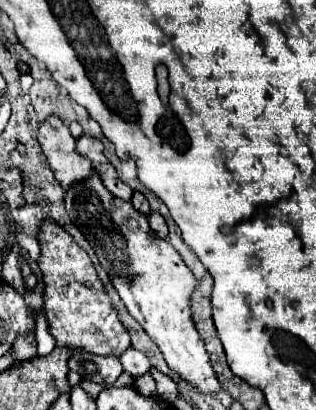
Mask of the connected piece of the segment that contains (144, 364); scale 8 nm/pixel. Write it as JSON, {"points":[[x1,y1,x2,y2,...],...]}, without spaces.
{"points":[[128,348,126,352,122,352,118,358,120,358,120,362,122,362,124,372,132,374,134,378,146,374,146,372,152,368,152,364,150,364,150,360,146,358,146,354,144,354,144,352,138,352,138,350,132,350,132,348]]}

